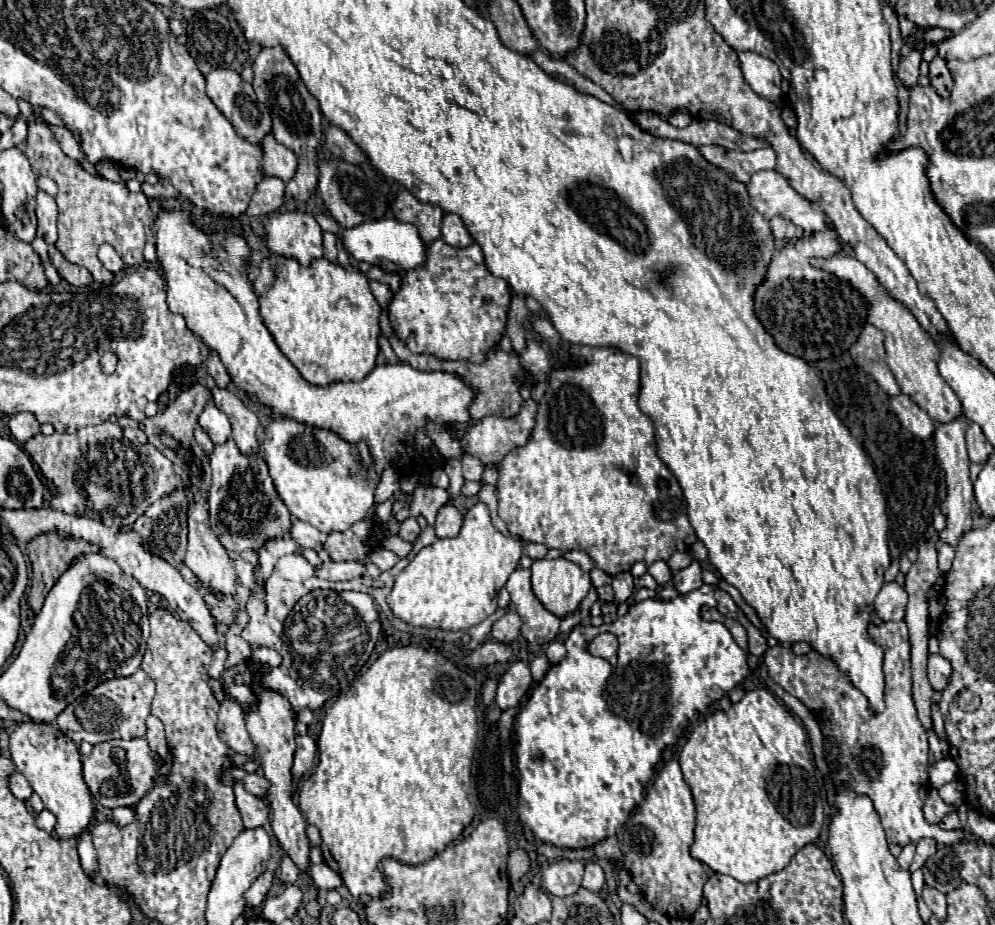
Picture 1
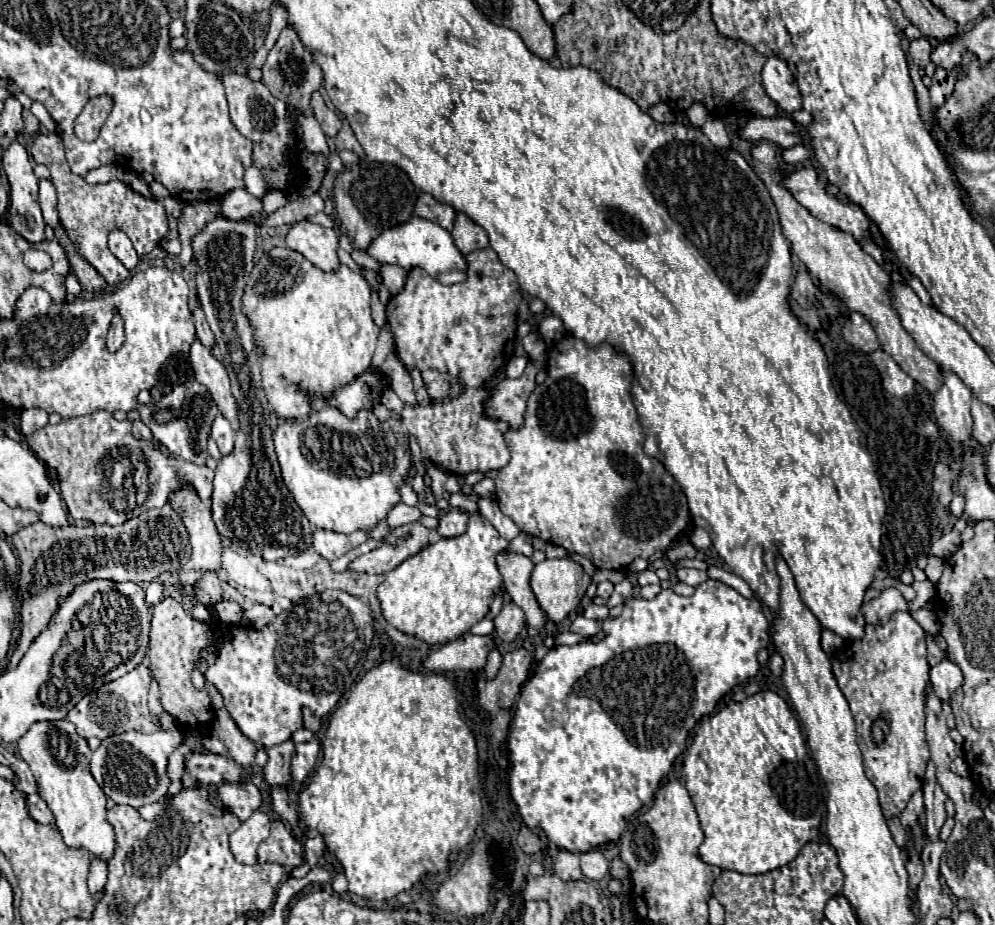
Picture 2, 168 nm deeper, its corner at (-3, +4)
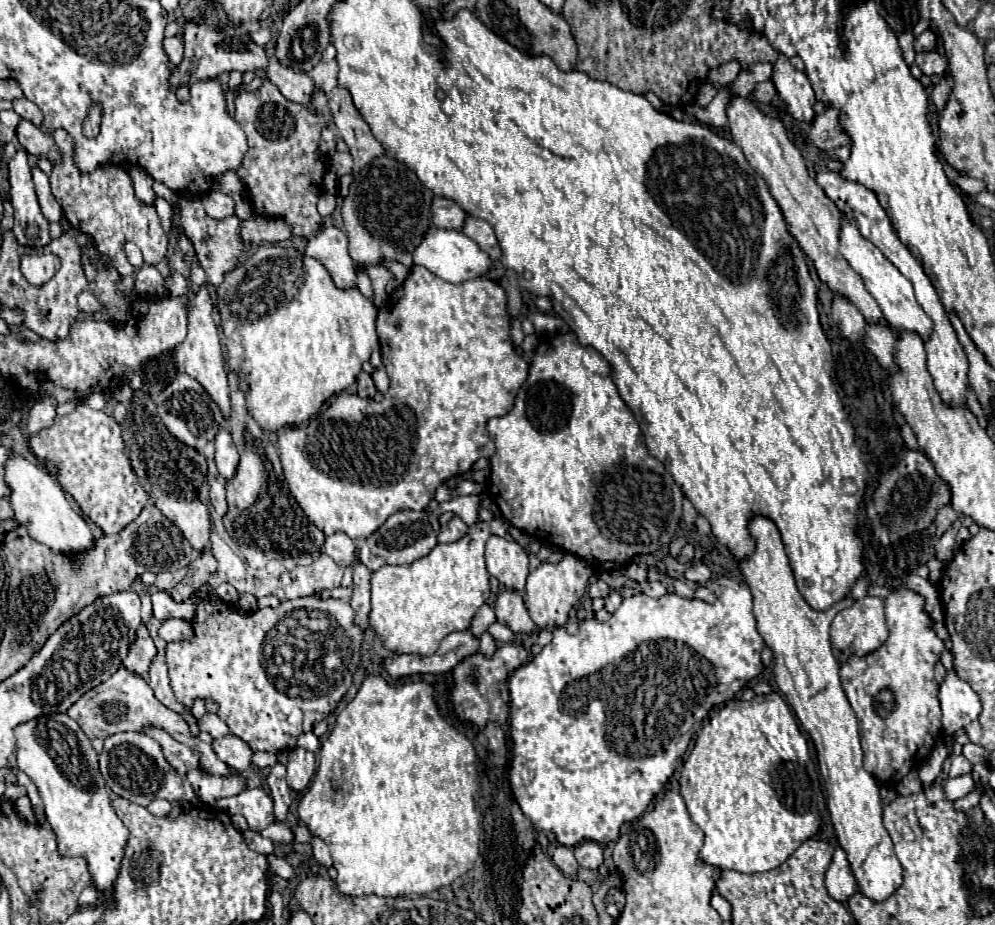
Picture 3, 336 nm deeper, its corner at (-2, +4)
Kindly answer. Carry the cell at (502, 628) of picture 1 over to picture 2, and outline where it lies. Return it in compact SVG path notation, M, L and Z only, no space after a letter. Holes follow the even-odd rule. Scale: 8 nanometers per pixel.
M506 602L500 614L494 618L494 624L496 624L498 638L502 638L504 642L512 642L518 636L518 632L526 626L524 610L514 602Z

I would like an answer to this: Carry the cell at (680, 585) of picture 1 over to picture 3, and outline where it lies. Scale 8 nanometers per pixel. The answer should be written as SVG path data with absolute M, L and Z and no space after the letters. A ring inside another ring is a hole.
M697 564L697 566L689 568L689 570L685 570L683 578L685 578L687 582L691 582L691 584L701 584L701 586L703 586L703 584L711 578L711 570L709 570L705 564Z

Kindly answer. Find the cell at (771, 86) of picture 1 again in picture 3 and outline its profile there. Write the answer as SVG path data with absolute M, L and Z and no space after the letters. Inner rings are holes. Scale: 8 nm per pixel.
M779 54L777 62L773 64L773 76L771 76L779 98L787 104L789 114L795 120L811 122L813 120L813 104L815 104L815 92L805 76L805 72L799 72L791 66L789 58Z

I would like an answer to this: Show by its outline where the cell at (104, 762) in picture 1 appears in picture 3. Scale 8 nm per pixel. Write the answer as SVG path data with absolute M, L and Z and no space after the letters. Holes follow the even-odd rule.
M119 732L105 740L103 752L99 754L99 770L105 778L105 784L113 790L113 794L127 798L133 804L149 806L157 798L179 800L185 808L191 808L193 802L187 798L187 790L183 788L183 778L167 764L163 750L157 740L143 732Z

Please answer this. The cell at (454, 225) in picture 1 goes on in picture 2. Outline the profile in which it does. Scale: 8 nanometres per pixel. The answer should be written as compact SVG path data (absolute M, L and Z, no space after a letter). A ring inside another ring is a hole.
M462 212L456 216L456 224L452 228L452 236L454 236L456 246L464 254L488 248L488 234L486 234L486 230L482 226L478 226L474 220L470 220Z

